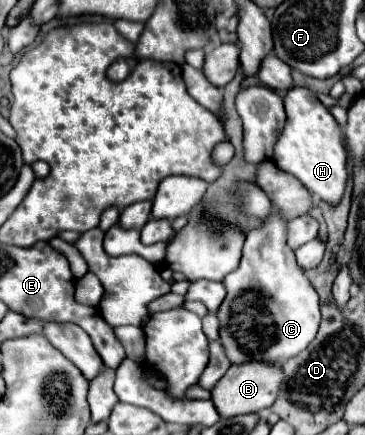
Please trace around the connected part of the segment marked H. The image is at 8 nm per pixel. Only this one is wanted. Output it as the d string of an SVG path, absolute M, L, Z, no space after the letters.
M292 87L286 97L284 97L284 107L286 107L286 125L284 125L284 131L280 133L278 141L276 141L276 147L274 147L274 163L294 175L314 197L326 201L328 205L338 205L338 201L342 199L344 195L344 189L346 189L346 181L348 181L348 151L346 151L346 145L344 145L344 133L340 129L340 125L336 123L336 119L332 117L332 113L318 101L316 93L306 89L306 87Z

